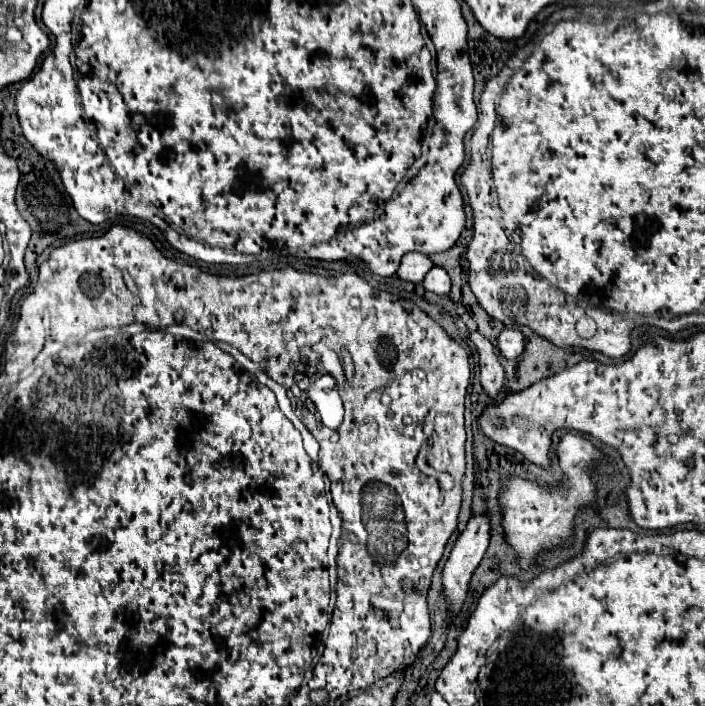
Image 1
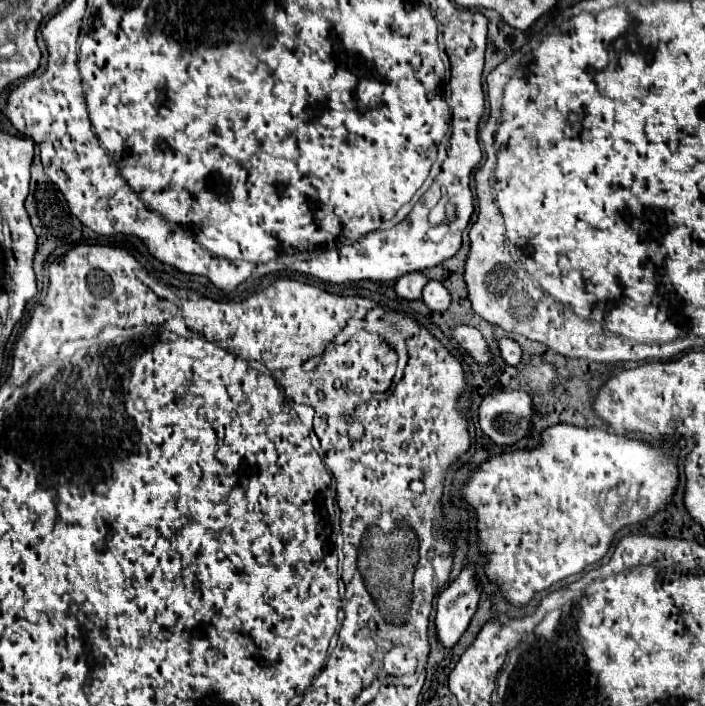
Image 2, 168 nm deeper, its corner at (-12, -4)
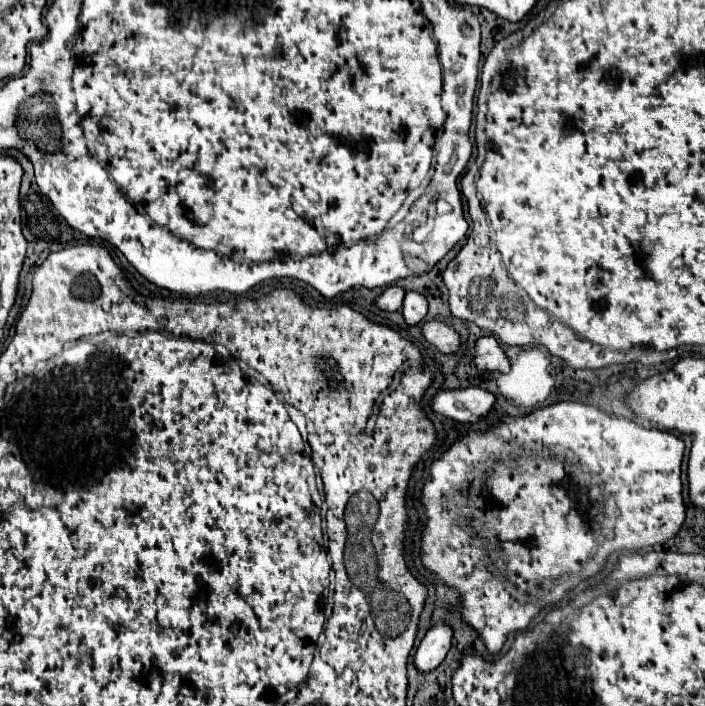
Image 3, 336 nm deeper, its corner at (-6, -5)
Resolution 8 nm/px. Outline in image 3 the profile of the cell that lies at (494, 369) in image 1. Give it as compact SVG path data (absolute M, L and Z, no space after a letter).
M426 321L422 325L422 335L440 353L456 353L460 349L460 335L440 321Z

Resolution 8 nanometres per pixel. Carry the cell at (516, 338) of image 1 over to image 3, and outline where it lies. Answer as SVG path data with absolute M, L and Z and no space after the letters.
M480 337L474 345L474 367L478 371L502 371L506 373L506 355L494 337Z

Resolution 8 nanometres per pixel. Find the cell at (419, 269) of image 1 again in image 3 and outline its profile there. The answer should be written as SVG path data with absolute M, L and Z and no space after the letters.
M386 287L384 293L376 299L376 307L382 311L398 311L402 305L404 289L400 287Z

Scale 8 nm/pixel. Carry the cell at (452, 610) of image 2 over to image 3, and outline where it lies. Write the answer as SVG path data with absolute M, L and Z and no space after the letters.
M446 623L434 625L424 635L414 655L414 667L418 669L420 675L434 671L444 661L446 653L450 651L450 641L452 641L452 629Z

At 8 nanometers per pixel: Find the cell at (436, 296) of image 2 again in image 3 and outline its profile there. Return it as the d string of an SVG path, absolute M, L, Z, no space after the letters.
M416 291L406 293L404 295L404 303L400 307L400 313L402 313L402 317L404 317L404 321L408 325L418 325L424 319L424 315L428 313L428 301L426 301L426 297L416 293Z

